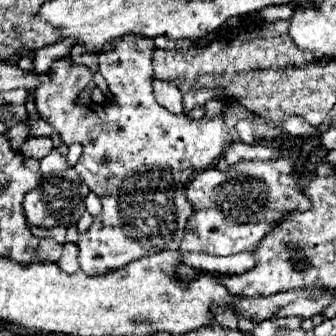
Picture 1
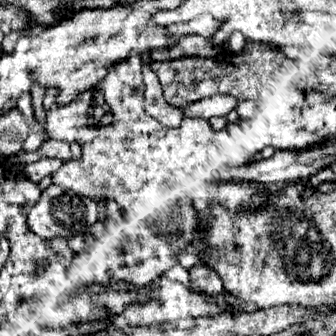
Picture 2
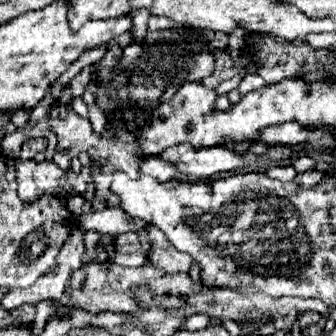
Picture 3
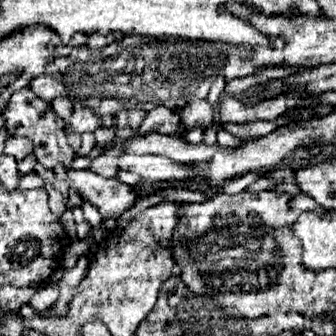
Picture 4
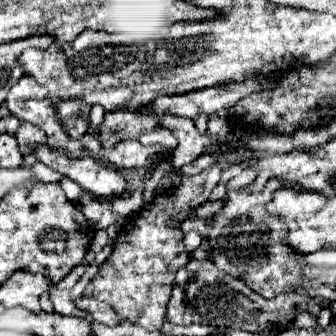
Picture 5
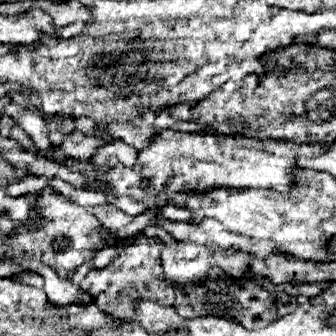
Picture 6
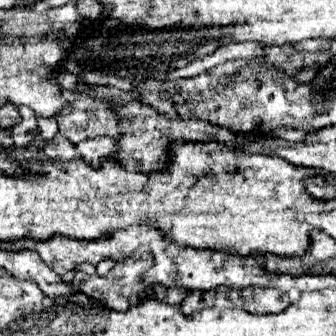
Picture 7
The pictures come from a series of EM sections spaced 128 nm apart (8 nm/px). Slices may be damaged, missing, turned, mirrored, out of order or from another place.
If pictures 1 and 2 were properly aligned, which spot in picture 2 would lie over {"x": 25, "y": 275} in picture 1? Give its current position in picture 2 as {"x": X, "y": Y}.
{"x": 37, "y": 298}

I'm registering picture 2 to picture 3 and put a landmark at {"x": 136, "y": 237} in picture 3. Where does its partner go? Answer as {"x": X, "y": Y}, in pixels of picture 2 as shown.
{"x": 154, "y": 247}

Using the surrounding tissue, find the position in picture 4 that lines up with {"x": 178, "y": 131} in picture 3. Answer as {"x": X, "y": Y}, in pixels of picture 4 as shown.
{"x": 166, "y": 144}

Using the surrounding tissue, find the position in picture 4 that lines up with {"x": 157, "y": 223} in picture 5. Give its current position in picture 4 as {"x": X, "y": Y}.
{"x": 141, "y": 235}

